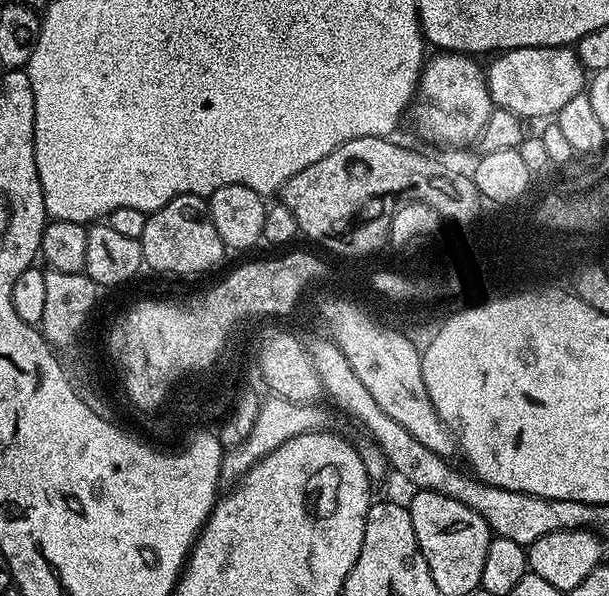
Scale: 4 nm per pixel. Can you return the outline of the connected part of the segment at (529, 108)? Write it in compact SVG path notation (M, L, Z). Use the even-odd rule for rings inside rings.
M571 46L514 48L492 60L485 68L492 105L507 108L524 121L534 116L554 117L569 98L580 95L585 88L585 69L578 51Z

